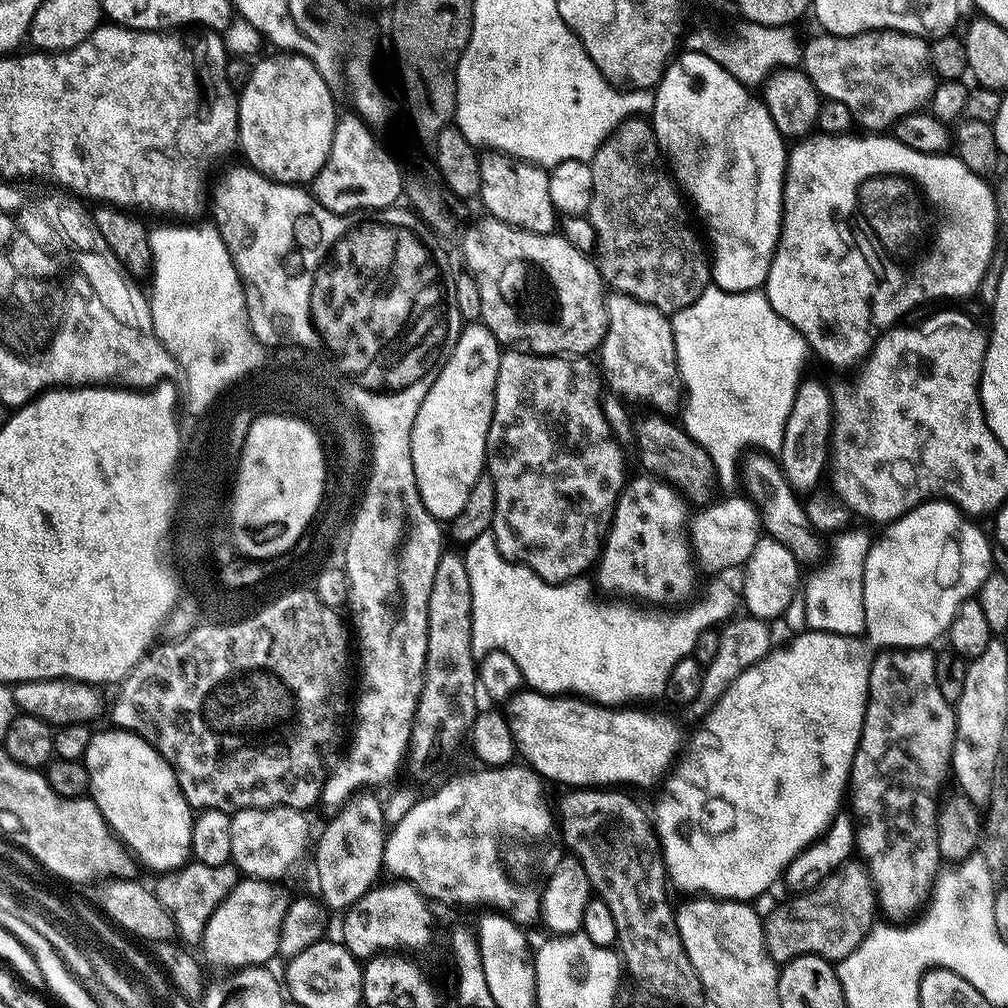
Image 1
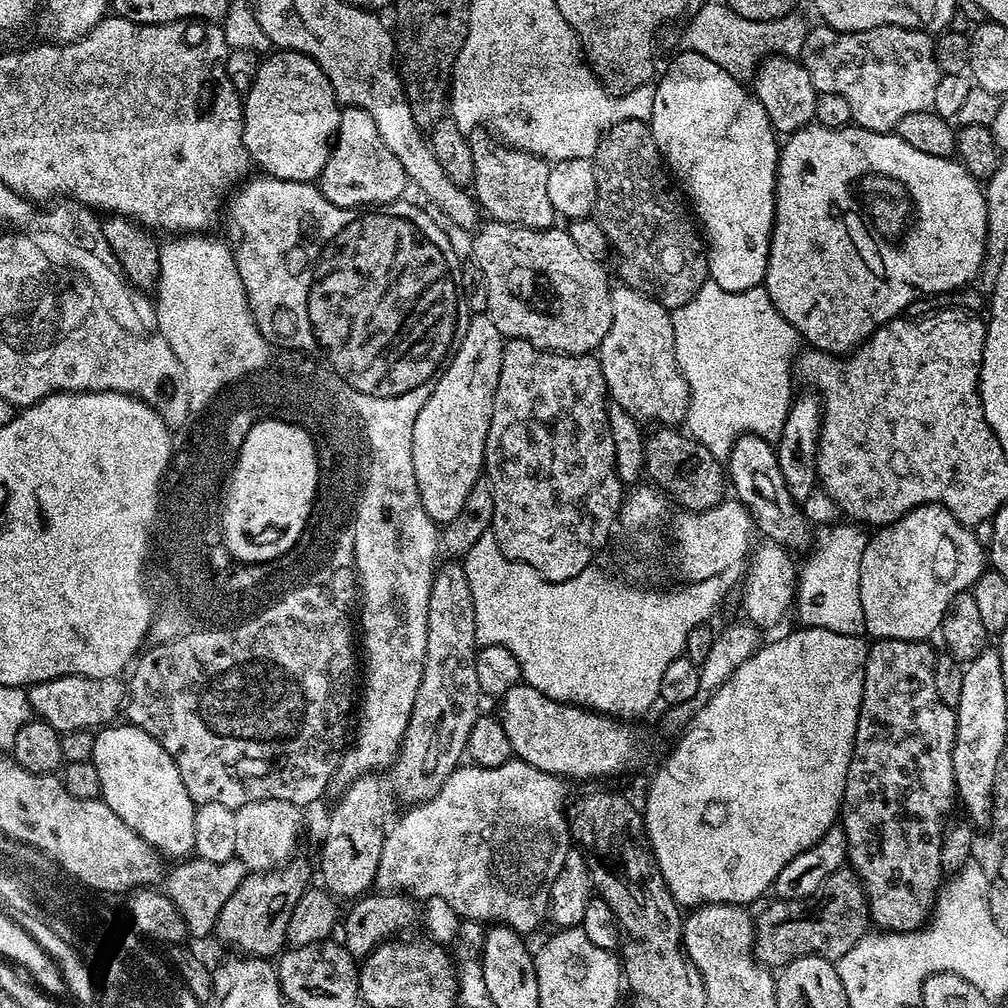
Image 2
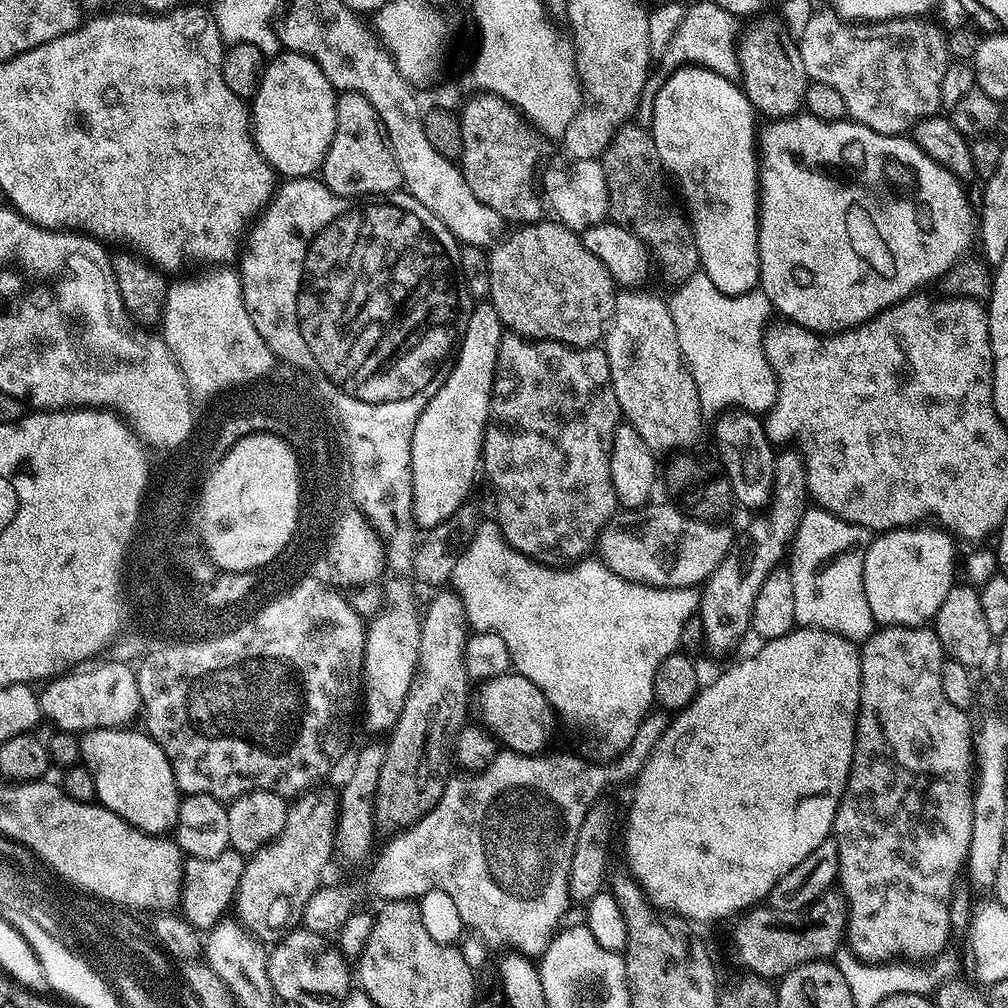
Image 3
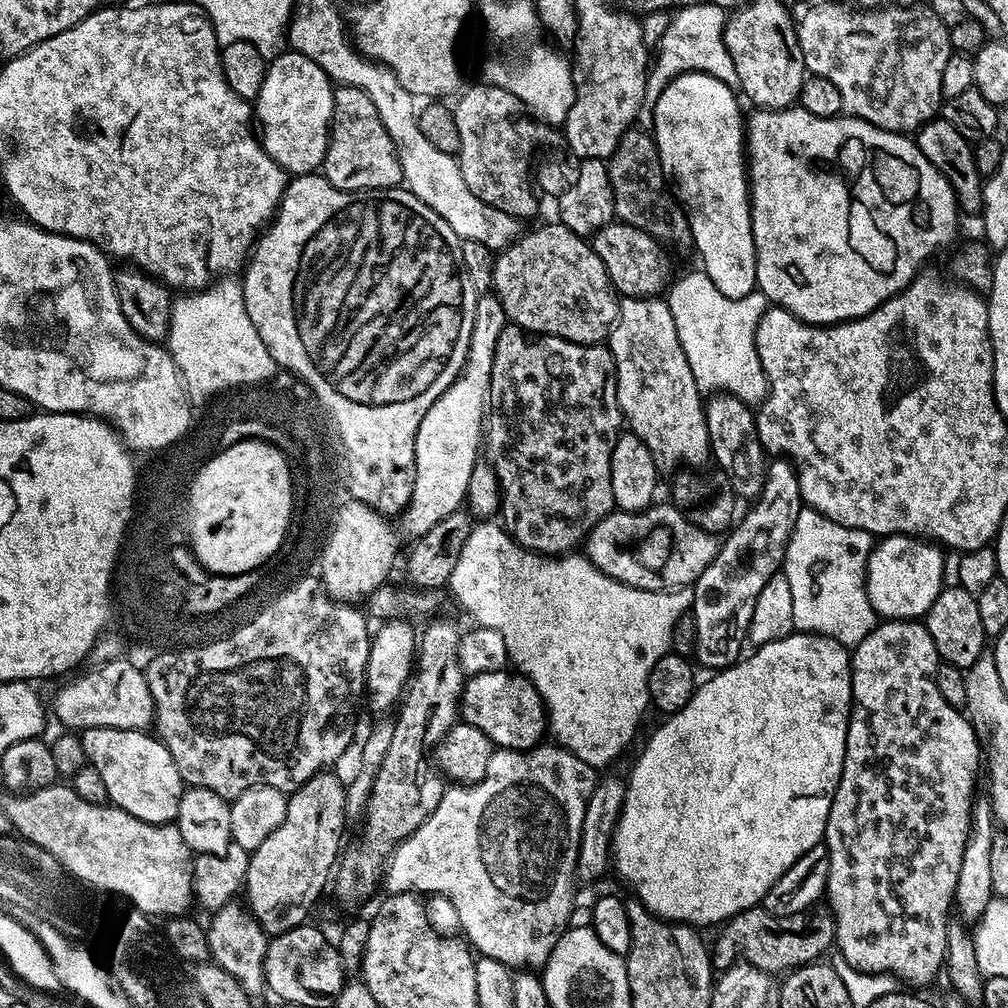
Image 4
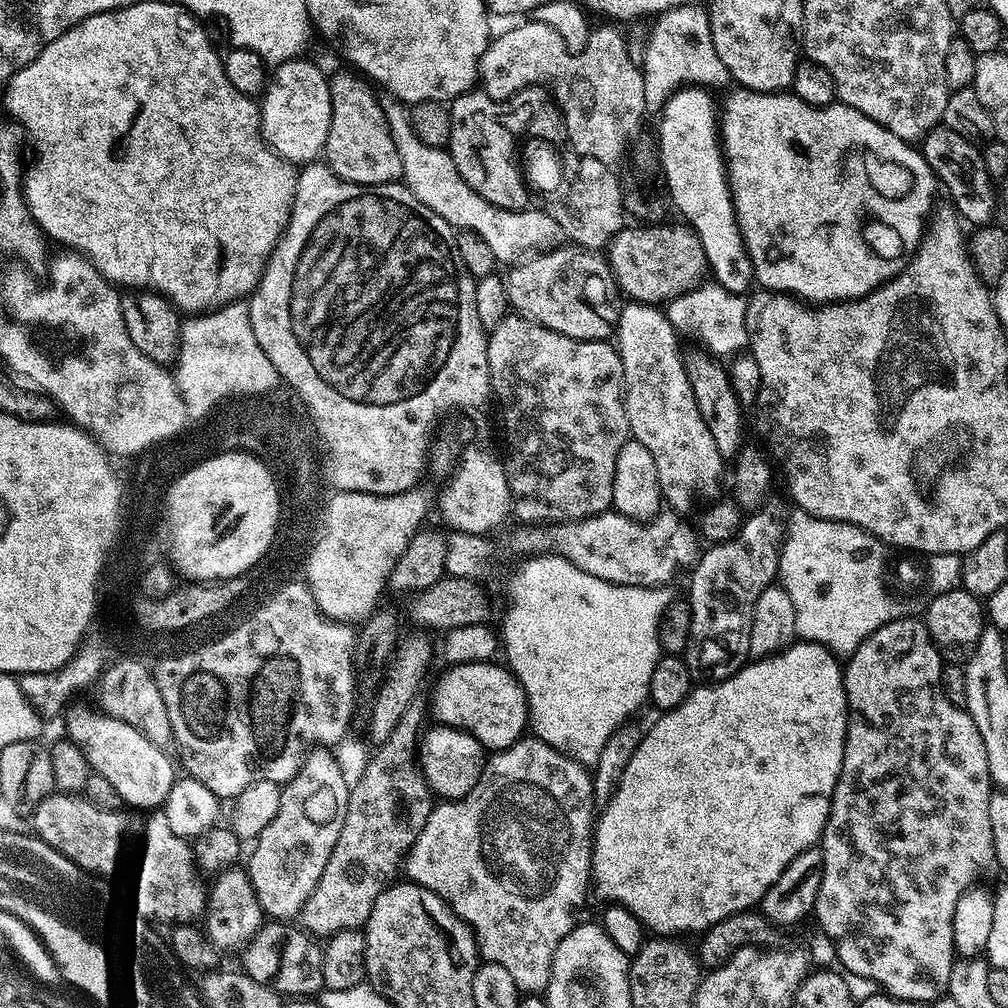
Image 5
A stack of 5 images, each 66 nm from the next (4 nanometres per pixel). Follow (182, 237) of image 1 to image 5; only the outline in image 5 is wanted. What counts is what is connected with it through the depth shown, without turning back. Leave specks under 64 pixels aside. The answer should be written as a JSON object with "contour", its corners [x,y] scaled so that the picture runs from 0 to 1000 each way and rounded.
{"contour":[[[242,300],[224,302],[220,306],[191,313],[180,320],[179,348],[173,372],[179,393],[188,402],[190,409],[204,407],[206,400],[221,389],[250,385],[257,391],[271,388],[276,381],[272,363],[268,355],[264,355],[264,347],[260,347],[260,343],[256,343],[256,335],[252,335],[246,303]]]}

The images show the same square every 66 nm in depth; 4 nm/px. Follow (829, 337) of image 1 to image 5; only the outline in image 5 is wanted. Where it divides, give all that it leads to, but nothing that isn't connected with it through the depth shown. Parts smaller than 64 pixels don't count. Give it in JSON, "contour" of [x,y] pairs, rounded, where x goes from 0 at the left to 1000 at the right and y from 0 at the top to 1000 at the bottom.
{"contour":[[[729,90],[721,92],[722,100],[716,103],[716,118],[712,126],[716,132],[716,146],[719,151],[722,181],[726,186],[726,199],[730,204],[730,219],[746,257],[749,281],[763,290],[780,290],[795,299],[817,304],[822,300],[854,298],[857,294],[862,294],[867,287],[874,286],[881,278],[886,278],[901,263],[905,253],[913,245],[919,231],[919,219],[927,210],[925,201],[929,198],[931,180],[921,162],[917,160],[916,150],[909,148],[908,151],[905,148],[908,146],[902,140],[883,133],[883,129],[859,117],[859,113],[842,107],[836,101],[820,103],[817,107],[806,107],[793,99],[789,93],[783,93],[781,90]]]}

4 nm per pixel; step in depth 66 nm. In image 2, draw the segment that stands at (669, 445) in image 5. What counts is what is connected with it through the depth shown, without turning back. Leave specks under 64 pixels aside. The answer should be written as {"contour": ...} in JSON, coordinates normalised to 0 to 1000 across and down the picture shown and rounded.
{"contour":[[[622,284],[607,286],[607,322],[593,346],[597,371],[601,375],[604,394],[617,407],[636,419],[648,417],[651,423],[675,423],[683,416],[683,380],[671,362],[667,310],[658,306],[646,294]]]}

